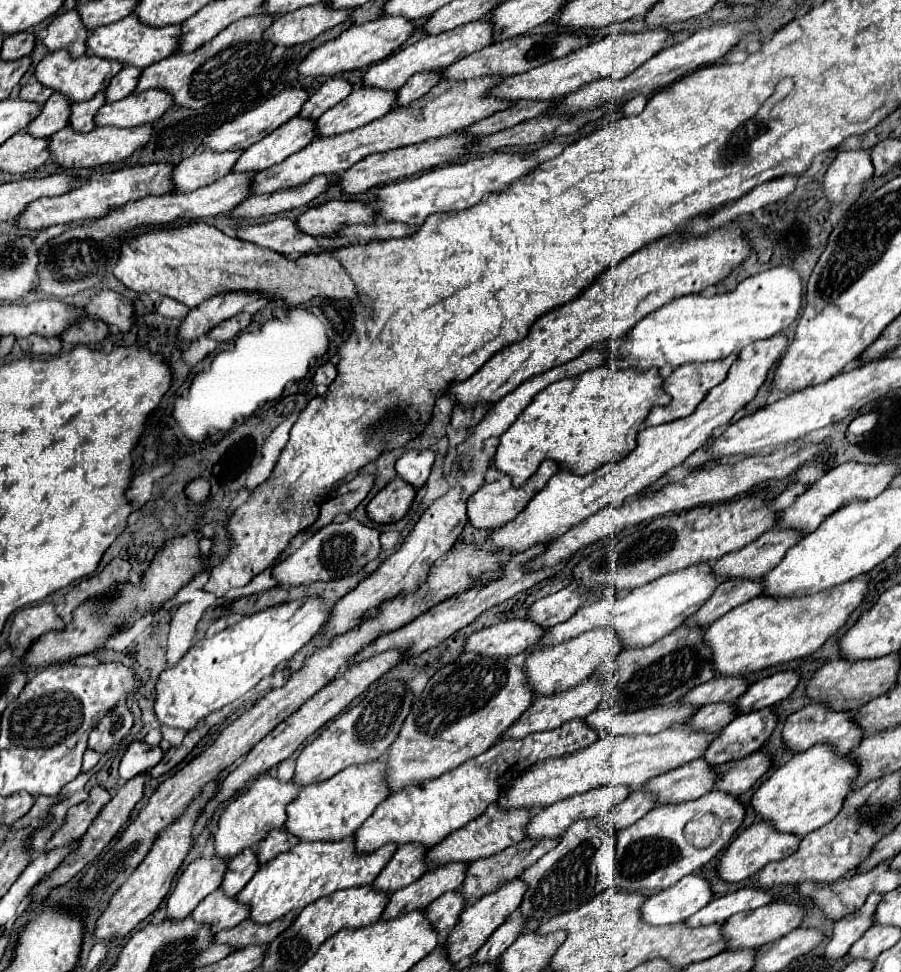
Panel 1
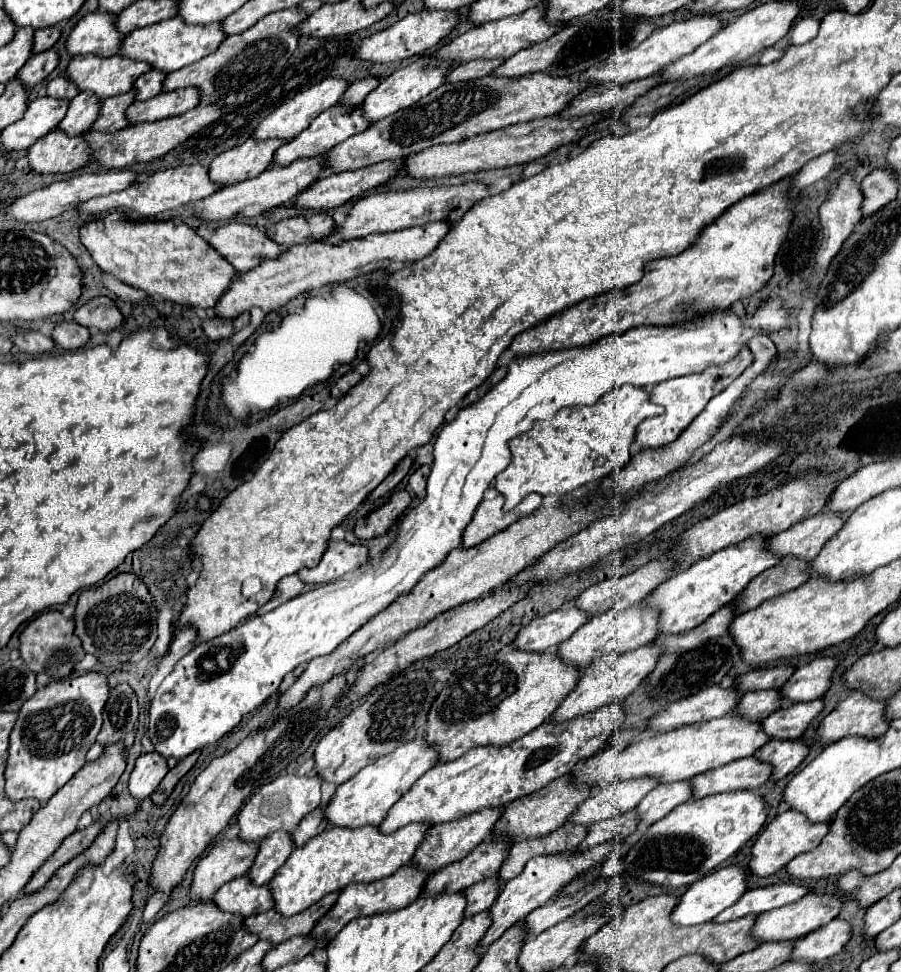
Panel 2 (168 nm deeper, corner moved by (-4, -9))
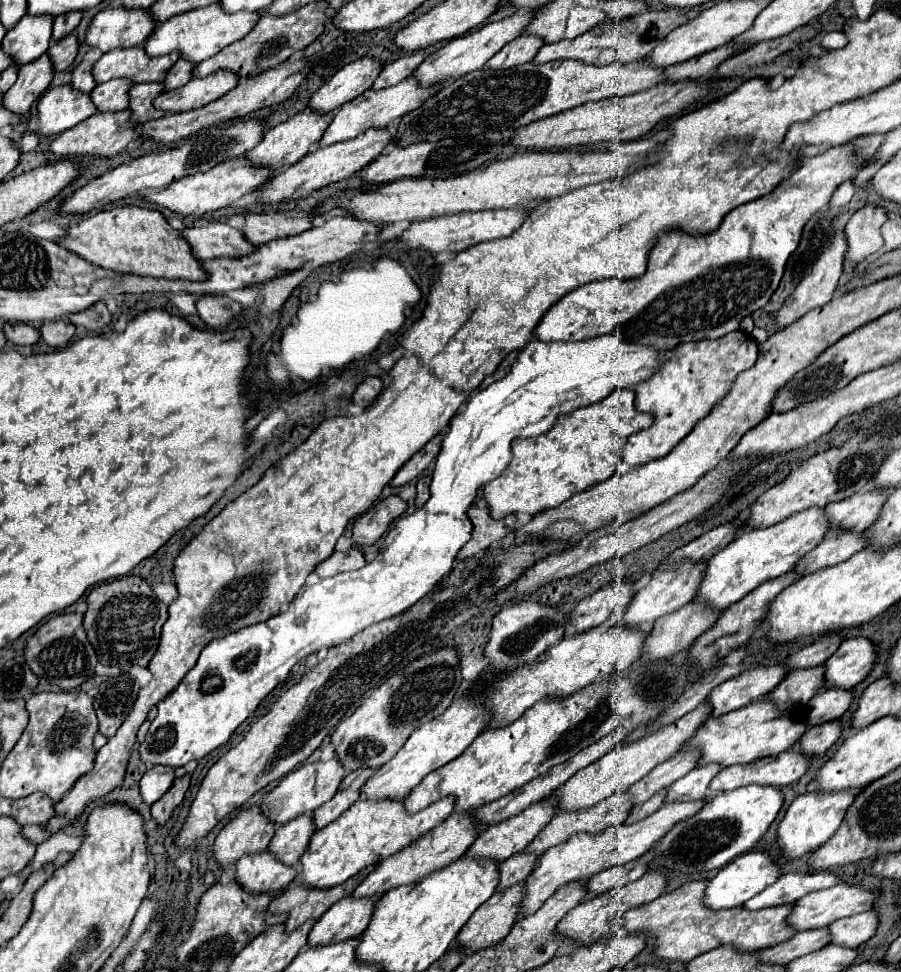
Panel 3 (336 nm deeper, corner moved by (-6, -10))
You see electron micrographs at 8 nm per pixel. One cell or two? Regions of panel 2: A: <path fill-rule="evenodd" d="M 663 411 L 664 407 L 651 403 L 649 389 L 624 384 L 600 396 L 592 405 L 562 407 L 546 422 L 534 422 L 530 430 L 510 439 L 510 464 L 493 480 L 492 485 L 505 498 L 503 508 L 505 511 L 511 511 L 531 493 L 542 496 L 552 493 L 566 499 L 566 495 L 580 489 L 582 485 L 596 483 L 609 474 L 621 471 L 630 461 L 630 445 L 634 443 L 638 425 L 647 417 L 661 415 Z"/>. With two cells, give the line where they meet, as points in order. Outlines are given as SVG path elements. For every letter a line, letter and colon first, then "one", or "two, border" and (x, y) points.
A: one

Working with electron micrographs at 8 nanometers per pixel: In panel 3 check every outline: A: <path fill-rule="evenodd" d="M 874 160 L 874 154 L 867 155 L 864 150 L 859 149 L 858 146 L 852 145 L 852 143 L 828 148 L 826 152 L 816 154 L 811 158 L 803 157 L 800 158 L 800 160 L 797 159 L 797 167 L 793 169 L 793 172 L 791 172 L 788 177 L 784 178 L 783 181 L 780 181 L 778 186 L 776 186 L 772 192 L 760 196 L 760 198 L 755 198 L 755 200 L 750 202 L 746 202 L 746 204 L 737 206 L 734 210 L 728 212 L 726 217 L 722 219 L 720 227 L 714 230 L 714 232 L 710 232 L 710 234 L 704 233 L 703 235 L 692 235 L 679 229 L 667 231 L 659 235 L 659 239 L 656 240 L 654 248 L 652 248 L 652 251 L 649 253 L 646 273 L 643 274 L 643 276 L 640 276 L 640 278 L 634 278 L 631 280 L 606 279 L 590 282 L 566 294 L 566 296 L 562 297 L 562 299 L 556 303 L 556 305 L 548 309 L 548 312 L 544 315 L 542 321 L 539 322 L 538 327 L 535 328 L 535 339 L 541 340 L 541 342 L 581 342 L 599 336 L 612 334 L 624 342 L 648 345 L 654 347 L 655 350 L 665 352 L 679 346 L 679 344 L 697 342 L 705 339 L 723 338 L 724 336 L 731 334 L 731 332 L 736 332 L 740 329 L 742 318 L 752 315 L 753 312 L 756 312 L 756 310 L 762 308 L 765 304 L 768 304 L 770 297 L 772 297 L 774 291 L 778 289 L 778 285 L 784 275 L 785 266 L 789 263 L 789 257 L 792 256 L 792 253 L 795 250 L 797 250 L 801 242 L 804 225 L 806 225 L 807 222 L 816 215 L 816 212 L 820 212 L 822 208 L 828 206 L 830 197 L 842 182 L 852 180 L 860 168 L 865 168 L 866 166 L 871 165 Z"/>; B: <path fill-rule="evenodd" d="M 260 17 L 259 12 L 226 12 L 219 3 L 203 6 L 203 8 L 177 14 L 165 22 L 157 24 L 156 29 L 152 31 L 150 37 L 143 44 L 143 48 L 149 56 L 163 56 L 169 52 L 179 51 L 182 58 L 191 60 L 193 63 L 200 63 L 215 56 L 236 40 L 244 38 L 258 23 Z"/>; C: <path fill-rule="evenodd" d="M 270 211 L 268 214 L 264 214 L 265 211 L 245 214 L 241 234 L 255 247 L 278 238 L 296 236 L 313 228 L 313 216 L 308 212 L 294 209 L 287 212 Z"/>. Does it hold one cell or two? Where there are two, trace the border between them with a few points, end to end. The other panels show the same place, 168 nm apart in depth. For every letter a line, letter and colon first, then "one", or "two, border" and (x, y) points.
A: one
B: one
C: one

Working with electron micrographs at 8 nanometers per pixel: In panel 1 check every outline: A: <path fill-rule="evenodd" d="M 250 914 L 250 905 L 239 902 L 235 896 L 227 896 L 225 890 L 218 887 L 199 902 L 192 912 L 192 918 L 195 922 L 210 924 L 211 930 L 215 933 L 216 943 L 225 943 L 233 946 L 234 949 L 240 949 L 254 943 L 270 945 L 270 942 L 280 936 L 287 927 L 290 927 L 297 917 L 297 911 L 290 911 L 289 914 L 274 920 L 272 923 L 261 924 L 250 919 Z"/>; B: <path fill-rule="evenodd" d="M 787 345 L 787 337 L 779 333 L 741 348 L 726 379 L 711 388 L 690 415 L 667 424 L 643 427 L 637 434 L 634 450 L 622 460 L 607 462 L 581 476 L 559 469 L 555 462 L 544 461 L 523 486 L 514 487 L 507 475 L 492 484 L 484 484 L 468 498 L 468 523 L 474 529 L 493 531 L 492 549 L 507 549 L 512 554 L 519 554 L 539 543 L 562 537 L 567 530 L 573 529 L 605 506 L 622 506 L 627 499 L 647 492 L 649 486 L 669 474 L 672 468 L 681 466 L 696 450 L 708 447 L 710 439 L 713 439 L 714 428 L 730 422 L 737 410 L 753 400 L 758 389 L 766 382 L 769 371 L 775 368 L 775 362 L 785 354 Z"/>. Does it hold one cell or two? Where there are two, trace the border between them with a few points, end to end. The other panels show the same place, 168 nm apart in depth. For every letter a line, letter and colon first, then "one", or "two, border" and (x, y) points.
A: two, border (248, 918), (246, 917), (235, 925), (215, 933)
B: two, border (559, 471), (545, 483), (510, 521), (492, 530)

